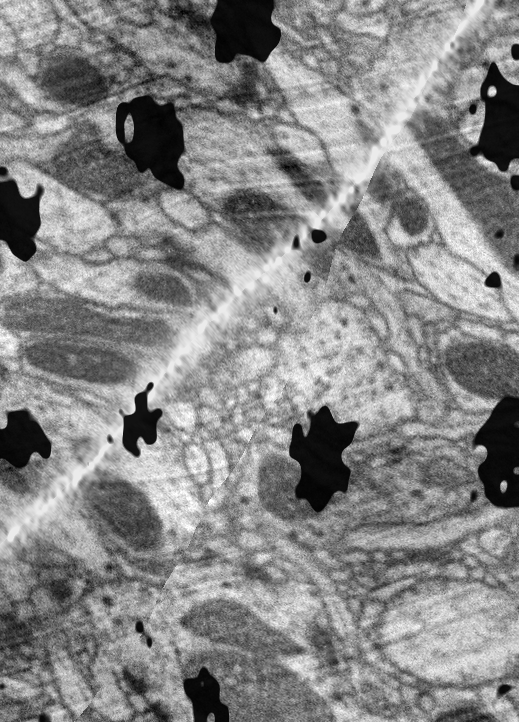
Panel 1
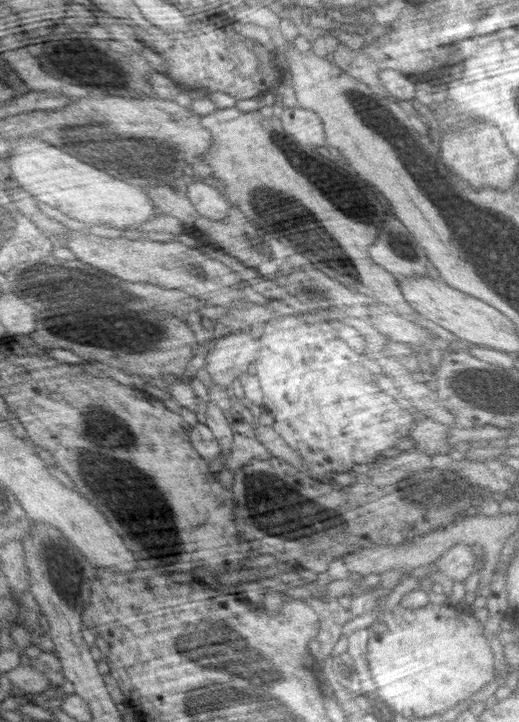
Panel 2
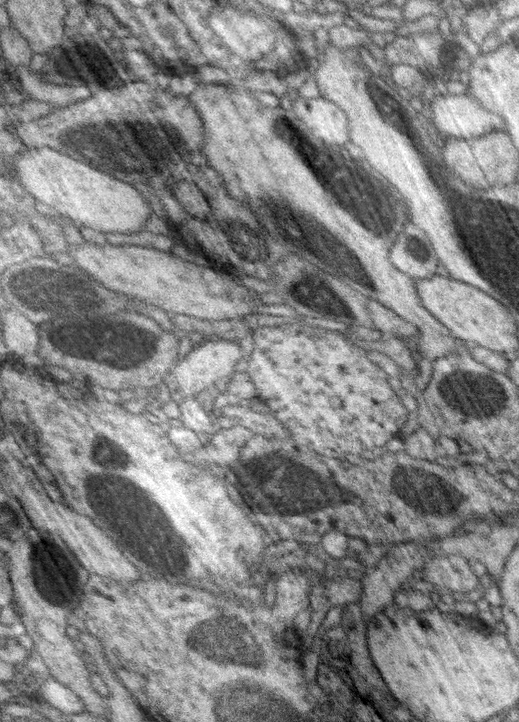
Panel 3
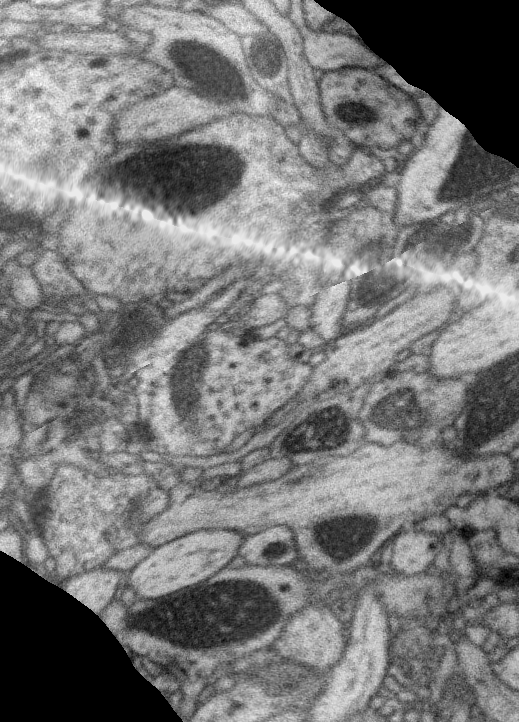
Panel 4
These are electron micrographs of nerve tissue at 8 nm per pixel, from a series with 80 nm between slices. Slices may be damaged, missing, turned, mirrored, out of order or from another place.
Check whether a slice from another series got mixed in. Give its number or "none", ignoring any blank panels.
none

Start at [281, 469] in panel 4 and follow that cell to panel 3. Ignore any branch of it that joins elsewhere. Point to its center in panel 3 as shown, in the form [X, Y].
[388, 322]

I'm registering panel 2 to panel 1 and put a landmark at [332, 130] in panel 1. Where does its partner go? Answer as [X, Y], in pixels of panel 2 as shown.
[327, 105]

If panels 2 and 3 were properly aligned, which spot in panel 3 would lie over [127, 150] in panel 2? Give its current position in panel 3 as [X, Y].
[111, 143]

